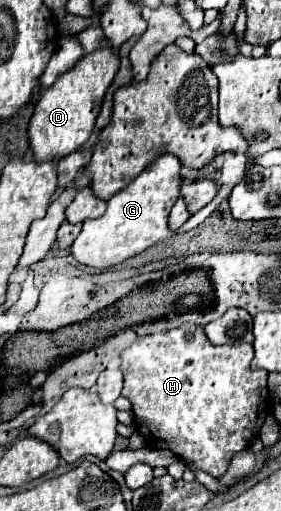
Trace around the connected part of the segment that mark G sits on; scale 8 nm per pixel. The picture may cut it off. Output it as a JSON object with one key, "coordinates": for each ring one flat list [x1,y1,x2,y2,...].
{"coordinates":[[174,154,156,156,134,182,106,202,108,208,100,218,84,220,82,232,70,248,72,256,84,266,110,268,170,238,174,232,168,228,168,214,180,196,180,168,182,164]]}

